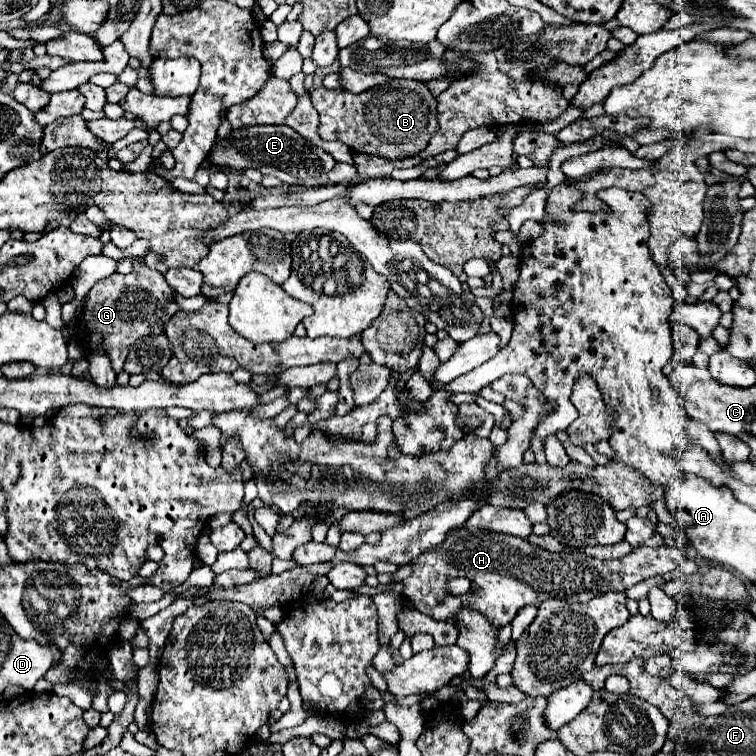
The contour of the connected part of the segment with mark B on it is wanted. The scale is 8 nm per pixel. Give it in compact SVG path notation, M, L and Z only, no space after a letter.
M393 79L381 87L353 95L349 91L331 91L317 87L311 91L311 103L319 113L319 137L343 141L353 151L379 155L391 161L419 155L429 137L437 131L437 101L427 85L411 79Z

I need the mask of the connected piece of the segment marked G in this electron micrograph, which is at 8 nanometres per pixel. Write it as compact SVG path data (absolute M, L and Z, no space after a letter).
M135 259L129 275L113 273L111 277L95 283L95 287L87 293L83 311L77 317L75 333L85 351L105 353L111 359L113 371L121 373L129 347L141 337L163 335L165 323L177 311L181 311L181 307L175 303L173 289L165 283L163 273L149 269L143 259Z

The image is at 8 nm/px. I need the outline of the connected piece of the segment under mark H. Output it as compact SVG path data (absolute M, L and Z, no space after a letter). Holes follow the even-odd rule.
M461 527L451 531L439 547L413 559L413 573L403 581L403 595L415 605L415 609L437 621L451 621L459 607L469 605L481 611L495 627L505 627L527 605L539 607L543 601L555 597L565 599L567 603L587 603L607 591L625 593L629 587L647 577L675 571L685 559L687 557L679 547L663 545L657 549L637 547L623 559L603 561L583 553L549 553L513 535ZM451 577L467 577L477 587L467 595L453 597L445 591L445 583Z

